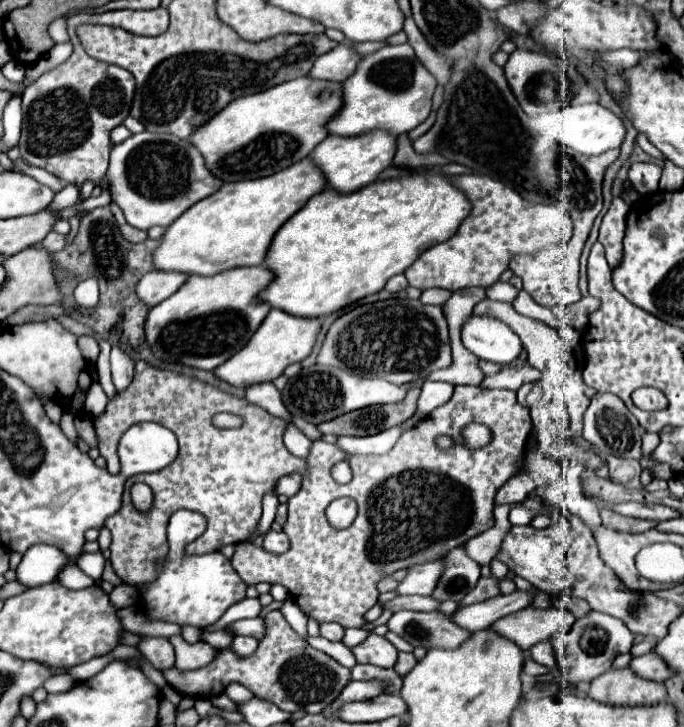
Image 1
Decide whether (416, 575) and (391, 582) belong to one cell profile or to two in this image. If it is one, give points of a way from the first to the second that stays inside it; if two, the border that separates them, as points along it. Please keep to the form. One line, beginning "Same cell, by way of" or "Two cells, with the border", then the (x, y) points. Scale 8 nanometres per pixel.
Two cells, with the border (396, 590), (399, 587), (400, 581), (403, 580), (403, 578), (405, 578), (406, 576), (406, 569)

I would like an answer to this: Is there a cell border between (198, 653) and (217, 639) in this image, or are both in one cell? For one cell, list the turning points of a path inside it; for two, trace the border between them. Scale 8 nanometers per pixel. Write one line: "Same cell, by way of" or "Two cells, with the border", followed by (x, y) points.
Two cells, with the border (200, 641), (206, 642), (207, 644), (209, 644), (209, 646), (216, 648), (218, 651)

